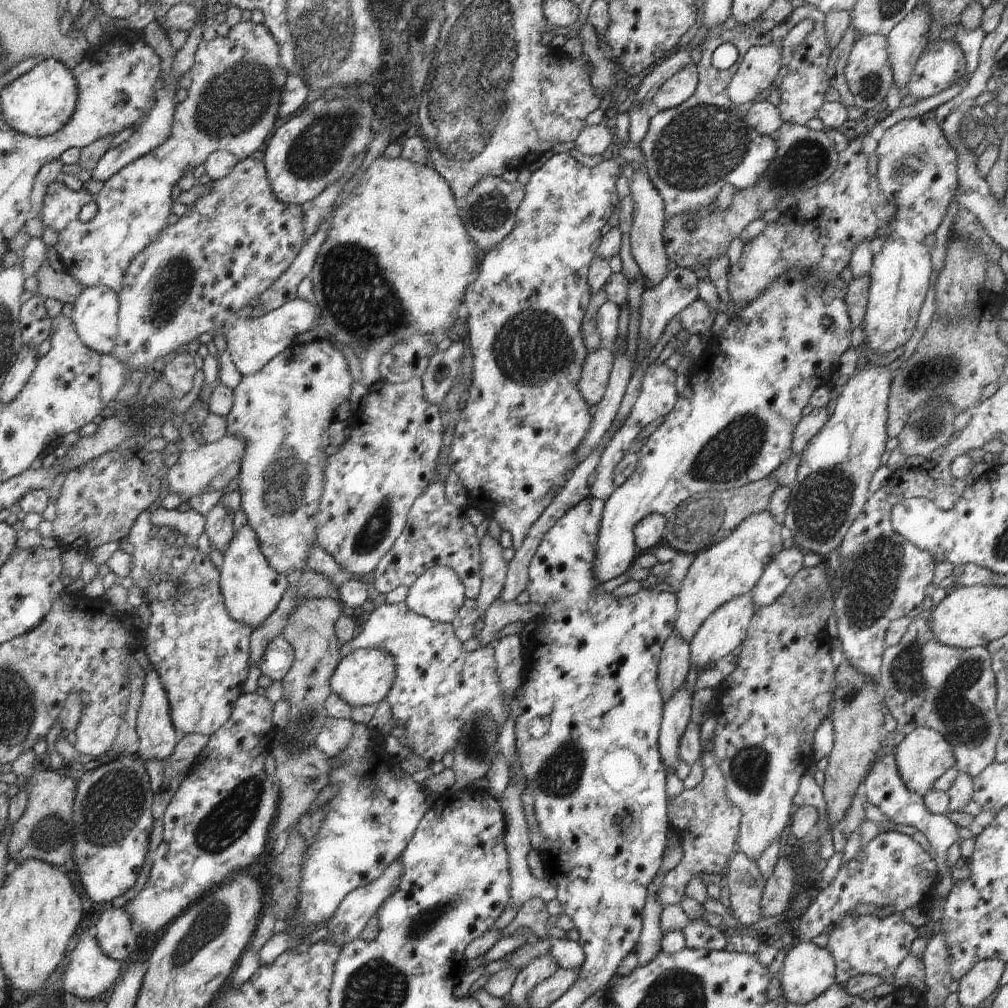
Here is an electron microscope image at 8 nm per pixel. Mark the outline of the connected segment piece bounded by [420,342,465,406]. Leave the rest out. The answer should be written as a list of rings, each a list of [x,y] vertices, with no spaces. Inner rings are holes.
[[[451,342],[450,347],[444,351],[437,351],[421,377],[423,383],[424,399],[430,404],[440,405],[446,398],[458,376],[464,356],[465,344]]]

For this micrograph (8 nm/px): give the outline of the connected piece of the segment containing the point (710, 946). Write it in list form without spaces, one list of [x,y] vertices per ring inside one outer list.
[[[704,915],[691,920],[681,931],[684,934],[688,949],[703,949],[720,951],[726,946],[729,933],[725,929],[715,930],[708,922],[704,922]]]

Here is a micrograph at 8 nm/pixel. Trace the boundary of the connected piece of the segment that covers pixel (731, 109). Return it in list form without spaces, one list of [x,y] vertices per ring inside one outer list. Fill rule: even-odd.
[[[736,24],[734,28],[716,34],[711,29],[698,48],[702,51],[702,60],[697,65],[698,84],[694,95],[680,106],[659,111],[650,120],[646,137],[639,144],[643,153],[641,166],[662,196],[666,218],[711,206],[725,184],[731,184],[736,191],[754,188],[776,154],[775,137],[760,135],[747,122],[752,104],[736,105],[726,94],[746,52],[752,46],[770,44],[771,32],[759,24]],[[723,43],[732,44],[739,58],[732,68],[720,71],[712,66],[711,57]]]

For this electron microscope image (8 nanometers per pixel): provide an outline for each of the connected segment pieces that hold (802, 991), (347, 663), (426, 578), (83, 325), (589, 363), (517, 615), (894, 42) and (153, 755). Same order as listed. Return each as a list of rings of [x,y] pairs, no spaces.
[[[800,941],[787,953],[784,966],[781,968],[780,984],[784,998],[789,1004],[807,1004],[820,994],[824,994],[836,984],[836,962],[826,948],[820,948],[813,942]]]
[[[378,648],[356,649],[343,656],[330,680],[331,692],[338,694],[350,707],[379,704],[394,686],[394,658]]]
[[[434,566],[416,578],[403,604],[433,622],[451,623],[466,599],[464,592],[454,570],[448,566]]]
[[[106,286],[85,287],[70,316],[80,341],[98,354],[110,355],[118,334],[118,296]]]
[[[613,348],[589,351],[580,370],[578,392],[588,405],[596,406],[604,398],[613,366]]]
[[[500,599],[494,601],[484,614],[481,620],[482,631],[476,637],[480,640],[481,647],[488,645],[495,637],[494,635],[506,625],[513,622],[522,621],[524,624],[538,619],[545,606],[534,602],[517,604],[515,601],[505,603]]]
[[[922,4],[916,6],[888,34],[888,60],[892,66],[894,82],[900,89],[908,84],[910,74],[914,72],[914,64],[929,41],[930,22],[928,6]]]
[[[154,666],[149,673],[145,674],[144,687],[142,688],[142,700],[137,713],[137,732],[140,741],[136,757],[139,760],[158,760],[164,761],[174,753],[174,748],[178,743],[178,734],[170,718],[170,702],[168,694],[160,682],[158,670]]]

